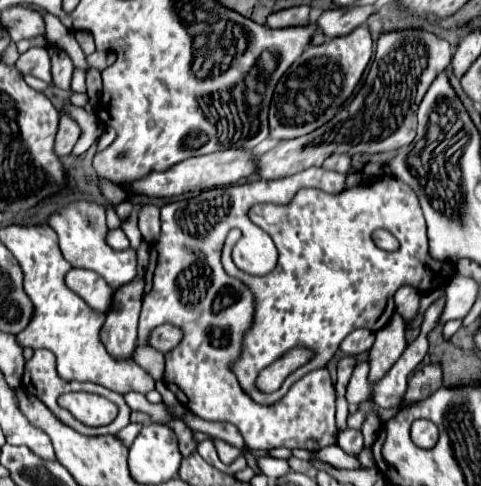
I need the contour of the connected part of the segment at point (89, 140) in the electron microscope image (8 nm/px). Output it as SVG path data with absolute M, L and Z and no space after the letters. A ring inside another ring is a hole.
M65 101L61 111L69 111L69 115L73 115L73 119L77 119L77 125L83 129L83 135L79 137L77 145L73 147L73 155L85 153L95 143L95 139L103 133L103 125L95 117L95 113L89 113L83 107L75 107L69 101Z

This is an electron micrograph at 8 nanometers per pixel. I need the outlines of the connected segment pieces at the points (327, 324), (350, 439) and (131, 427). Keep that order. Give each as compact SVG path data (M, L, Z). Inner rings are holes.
M379 179L371 185L337 195L321 189L299 189L295 199L285 207L271 203L255 205L249 211L249 219L271 235L279 251L277 267L263 277L251 277L239 271L231 261L231 249L241 235L239 231L227 235L223 267L229 275L247 283L255 293L255 321L243 339L245 349L235 365L235 373L241 387L261 405L281 399L307 371L325 367L351 331L359 327L377 331L383 327L395 311L393 295L399 285L409 283L421 293L427 293L429 287L445 285L449 279L445 265L431 263L425 219L417 195L409 185L397 179ZM377 229L387 229L401 241L401 247L397 251L379 249L373 241L373 231ZM293 347L307 347L313 351L313 357L287 375L277 391L259 391L255 383L257 375Z
M345 429L343 433L339 433L337 445L339 445L347 455L357 457L357 455L359 455L359 451L363 449L363 435L361 435L361 431Z
M129 423L125 429L121 429L116 435L119 439L123 439L123 443L129 447L139 431L141 431L141 423Z

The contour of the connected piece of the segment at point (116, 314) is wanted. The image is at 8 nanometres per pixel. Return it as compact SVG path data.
M143 277L113 293L113 309L109 311L103 327L101 341L109 355L117 361L133 359L137 349L137 319L143 297Z

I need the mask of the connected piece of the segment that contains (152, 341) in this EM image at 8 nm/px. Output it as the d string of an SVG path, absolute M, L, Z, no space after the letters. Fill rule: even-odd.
M159 325L153 329L153 333L149 337L149 345L155 347L157 351L165 353L165 351L171 351L173 347L177 347L177 343L181 341L181 335L183 335L183 331L173 325Z

